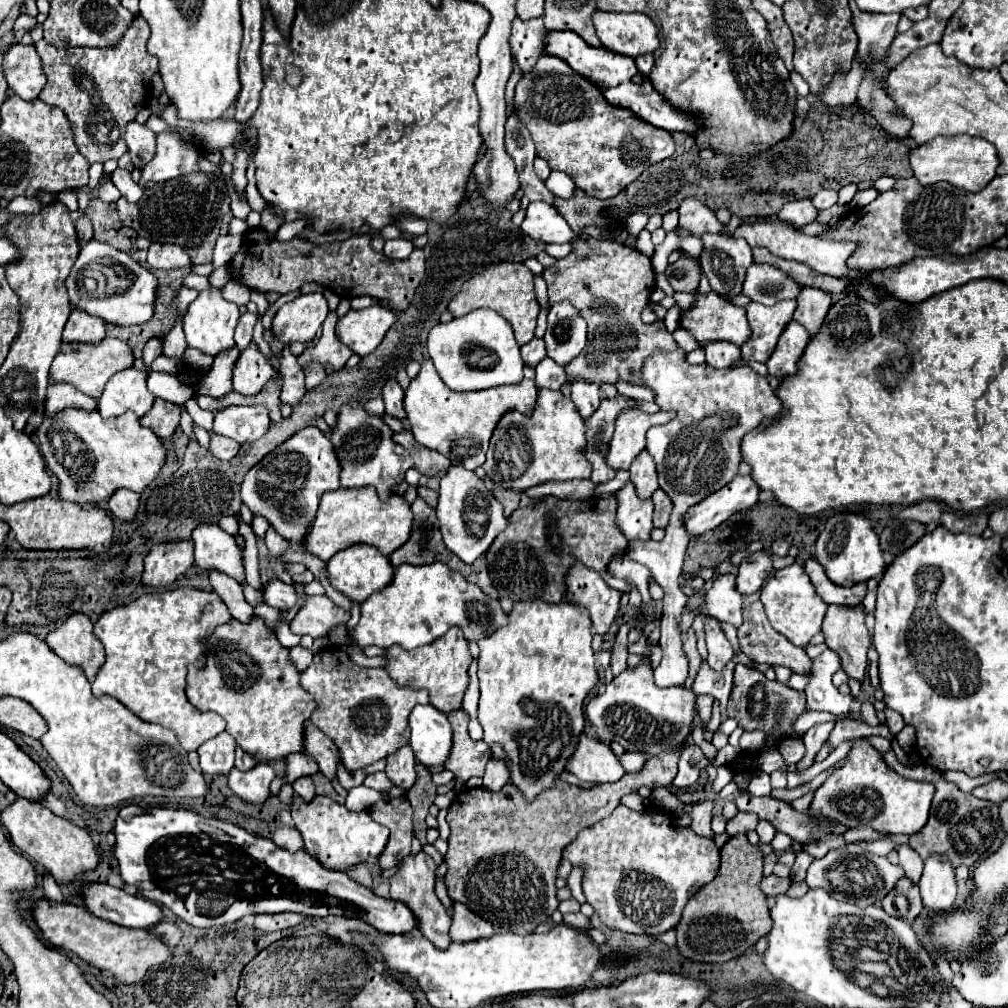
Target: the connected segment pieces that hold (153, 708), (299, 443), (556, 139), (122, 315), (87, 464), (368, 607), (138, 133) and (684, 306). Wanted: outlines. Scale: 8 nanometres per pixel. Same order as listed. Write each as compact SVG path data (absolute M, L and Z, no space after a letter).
M194 587L148 593L128 605L120 605L120 607L114 607L112 611L106 611L94 625L94 633L106 649L106 663L102 665L100 673L96 675L96 681L92 683L94 695L96 697L110 695L118 699L136 717L148 723L158 723L166 729L172 729L186 751L196 751L204 741L222 733L226 723L218 713L200 713L194 705L190 705L186 697L188 663L192 665L198 663L200 667L204 667L204 655L206 655L204 639L208 639L218 625L224 625L230 621L232 621L232 615L228 613L228 607L220 599L220 595L216 595L214 591L202 591Z
M306 427L290 437L286 443L276 447L270 455L266 455L256 467L248 471L242 483L242 503L252 511L252 515L262 515L264 519L268 519L276 533L282 535L290 545L300 547L304 545L308 527L312 527L312 519L316 519L316 507L320 503L320 497L326 491L336 489L340 489L340 461L336 459L332 441L318 427Z
M544 55L532 73L522 75L514 109L536 143L536 155L546 159L550 169L568 173L578 189L596 199L612 199L646 167L674 153L668 131L652 127L624 107L610 105L594 83L552 55Z
M90 241L78 255L68 279L66 289L70 303L78 309L102 317L112 325L142 325L152 319L154 303L158 293L158 279L134 261L124 251L118 251L110 245Z
M68 409L56 417L44 417L36 435L48 469L60 481L56 497L80 507L106 503L118 489L142 493L166 463L162 441L142 427L132 411L104 421L98 411Z
M432 563L432 565L400 565L394 573L394 581L378 591L372 593L364 603L362 603L362 617L356 625L356 629L350 633L352 639L360 645L378 645L378 647L392 647L400 645L406 651L416 649L420 645L428 645L442 637L450 627L462 627L466 641L480 641L482 637L488 637L492 631L508 625L508 615L502 611L500 601L484 595L484 591L478 585L468 583L458 571L448 569L444 563Z
M136 121L128 123L126 143L136 169L142 169L156 155L156 133L152 133L146 125L140 125Z
M674 293L674 301L680 307L680 315L684 315L686 311L692 309L692 303L696 301L696 297L692 297L692 293Z

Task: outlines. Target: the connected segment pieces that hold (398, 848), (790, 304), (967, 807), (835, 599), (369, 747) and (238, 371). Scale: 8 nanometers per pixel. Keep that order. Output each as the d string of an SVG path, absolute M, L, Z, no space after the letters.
M382 791L382 797L370 807L370 815L376 823L390 829L390 839L380 855L380 867L390 869L400 863L410 853L414 823L412 823L412 807L406 795L390 795L390 791Z
M782 301L776 303L774 307L750 303L746 307L748 321L752 327L752 337L748 339L748 343L742 345L744 361L766 363L766 359L772 355L778 343L780 333L790 323L794 309L796 309L796 301Z
M886 751L882 753L882 759L886 765L890 765L890 769L896 769L898 775L908 777L908 779L920 779L920 781L932 781L936 785L936 793L932 799L932 809L930 809L930 819L928 823L922 827L922 831L910 835L908 845L922 857L928 859L928 855L946 855L948 861L952 863L952 867L958 865L976 865L978 859L990 849L990 845L996 839L998 827L1000 827L1000 815L998 815L998 805L984 801L984 799L976 799L974 795L962 793L954 783L948 783L940 773L932 771L928 765L918 765L918 767L906 767L902 765L894 751Z
M808 559L806 561L806 571L812 579L812 585L816 587L818 595L824 599L824 603L828 605L840 605L840 607L856 607L864 601L866 597L866 583L858 583L850 589L846 587L838 587L832 581L828 581L824 569L820 567L820 563L816 559Z
M330 649L330 651L322 651L318 655L314 655L312 665L300 675L300 687L304 691L308 691L312 695L312 699L316 701L316 709L310 717L310 721L320 727L330 739L334 739L334 743L338 745L340 753L342 753L342 763L344 767L356 771L362 767L368 767L380 759L386 759L388 753L398 751L400 747L404 747L408 743L408 715L412 713L410 709L414 705L422 705L428 703L428 693L424 689L414 691L410 687L400 687L394 683L394 679L388 675L386 669L366 669L366 667L358 667L356 663L352 663L346 655L346 651L340 649Z
M252 341L244 353L240 353L236 365L234 365L234 391L246 397L258 395L268 381L276 379L278 371L274 371L268 363L268 359L260 353L258 345Z

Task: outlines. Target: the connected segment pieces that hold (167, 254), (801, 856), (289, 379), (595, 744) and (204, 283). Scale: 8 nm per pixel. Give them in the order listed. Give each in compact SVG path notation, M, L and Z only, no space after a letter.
M152 243L146 261L154 269L180 269L192 263L188 253L182 247L170 243Z
M800 851L800 853L796 855L796 861L794 861L794 865L792 865L790 879L792 879L792 881L804 881L804 877L806 877L806 871L808 871L808 867L810 867L810 863L812 863L812 861L814 861L814 857L812 857L812 855L808 855L808 853Z
M284 345L284 361L280 365L282 375L282 393L280 393L280 405L298 405L306 393L304 387L304 371L296 363L296 355L290 351L290 345Z
M580 735L578 749L568 761L566 769L576 777L598 785L614 783L626 775L620 759L612 753L612 749L598 739L588 739L586 735Z
M193 272L184 278L183 285L185 287L195 289L197 291L202 291L211 288L211 285L208 281L208 277L202 275L199 276Z

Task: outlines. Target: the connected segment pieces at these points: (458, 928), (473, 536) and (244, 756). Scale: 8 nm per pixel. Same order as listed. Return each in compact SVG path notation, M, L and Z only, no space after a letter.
M454 903L452 927L450 927L450 937L454 943L470 943L492 935L494 935L492 923L480 919L472 911L468 911L468 907L464 907L462 903Z
M452 465L440 481L440 499L436 515L440 521L440 531L446 549L458 555L466 565L472 565L480 555L484 555L492 541L498 537L498 533L502 533L508 525L508 519L502 513L502 505L484 487L482 479L478 479L474 471L466 471L460 465Z
M236 747L236 769L248 771L248 769L252 769L256 763L258 763L258 761L256 761L252 755L248 755L242 747Z

